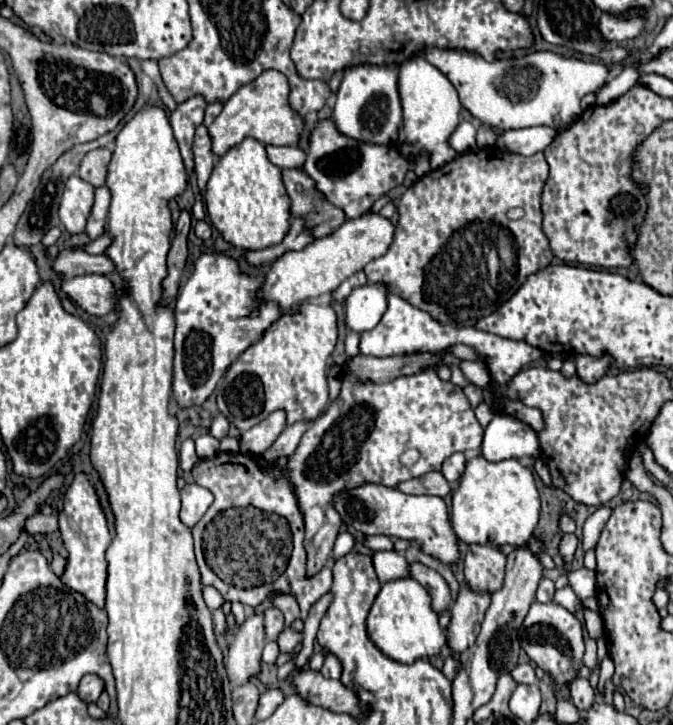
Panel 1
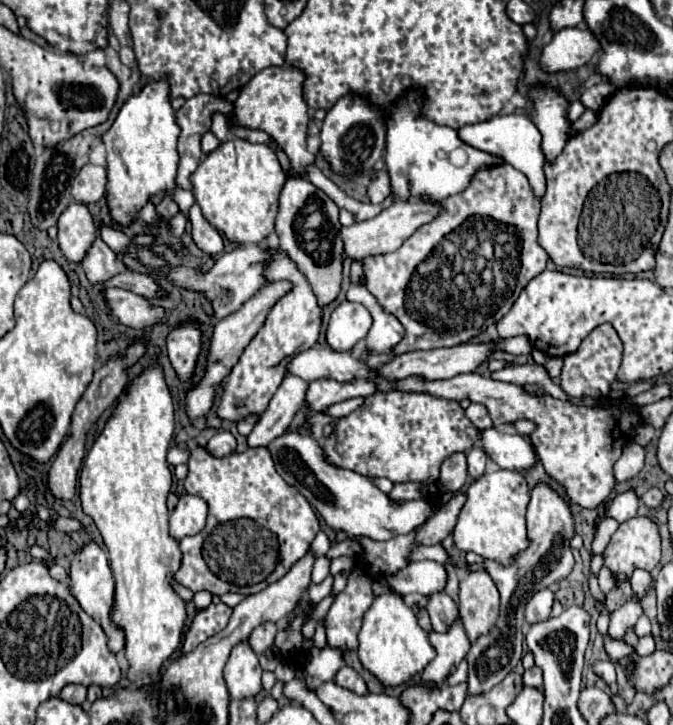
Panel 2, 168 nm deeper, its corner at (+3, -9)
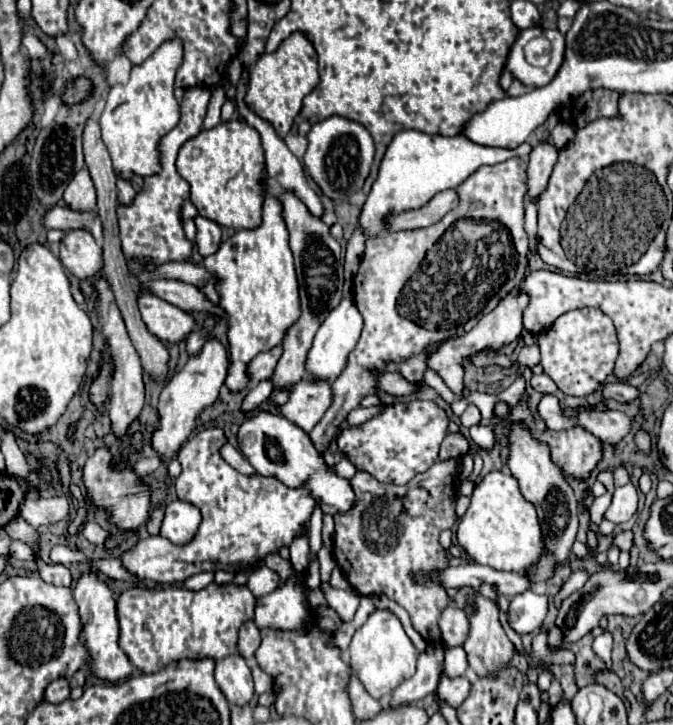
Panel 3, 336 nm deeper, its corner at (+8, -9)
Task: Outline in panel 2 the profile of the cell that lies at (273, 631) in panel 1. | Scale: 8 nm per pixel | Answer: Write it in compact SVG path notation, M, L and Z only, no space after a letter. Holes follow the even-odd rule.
M263 623L257 629L253 629L253 633L249 635L249 643L251 643L253 651L257 655L261 655L265 649L269 649L273 645L275 635L277 635L277 627L273 623Z

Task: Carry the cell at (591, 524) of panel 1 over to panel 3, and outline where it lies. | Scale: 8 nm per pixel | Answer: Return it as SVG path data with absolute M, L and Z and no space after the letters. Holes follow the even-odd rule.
M628 483L626 487L616 487L614 497L612 497L612 505L604 513L604 519L613 523L626 523L636 513L636 507L638 507L636 487L632 483Z

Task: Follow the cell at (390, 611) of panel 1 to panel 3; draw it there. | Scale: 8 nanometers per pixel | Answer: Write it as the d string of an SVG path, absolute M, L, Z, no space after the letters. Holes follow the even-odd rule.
M380 609L374 611L368 617L368 621L360 629L356 629L348 651L350 651L350 665L354 675L360 679L364 689L374 699L382 699L390 695L404 679L412 677L416 671L418 651L404 633L398 617L392 615L390 611L380 611Z

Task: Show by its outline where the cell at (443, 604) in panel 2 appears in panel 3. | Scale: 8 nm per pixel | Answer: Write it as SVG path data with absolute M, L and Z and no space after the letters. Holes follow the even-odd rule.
M446 607L440 615L440 631L442 631L444 645L448 647L464 645L470 631L470 621L462 609Z

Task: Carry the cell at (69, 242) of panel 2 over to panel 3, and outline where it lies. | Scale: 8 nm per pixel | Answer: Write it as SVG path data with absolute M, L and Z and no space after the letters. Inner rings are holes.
M68 231L60 243L60 261L78 279L86 279L102 271L102 249L88 231Z

